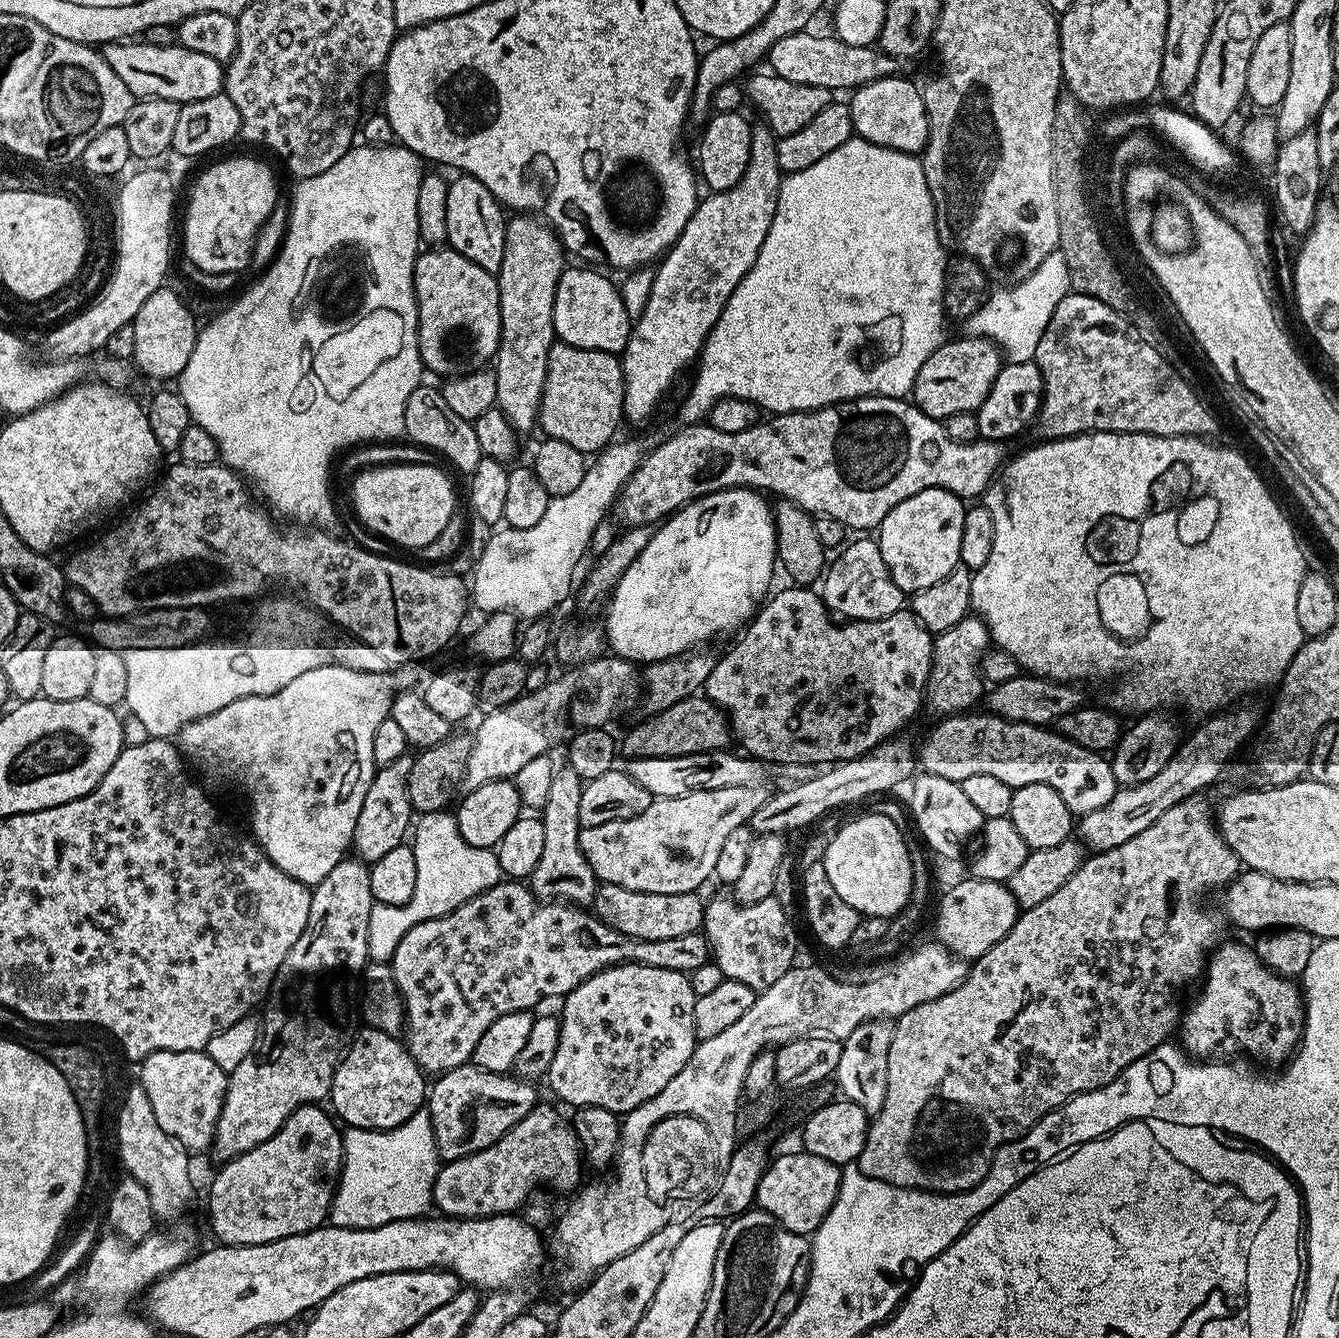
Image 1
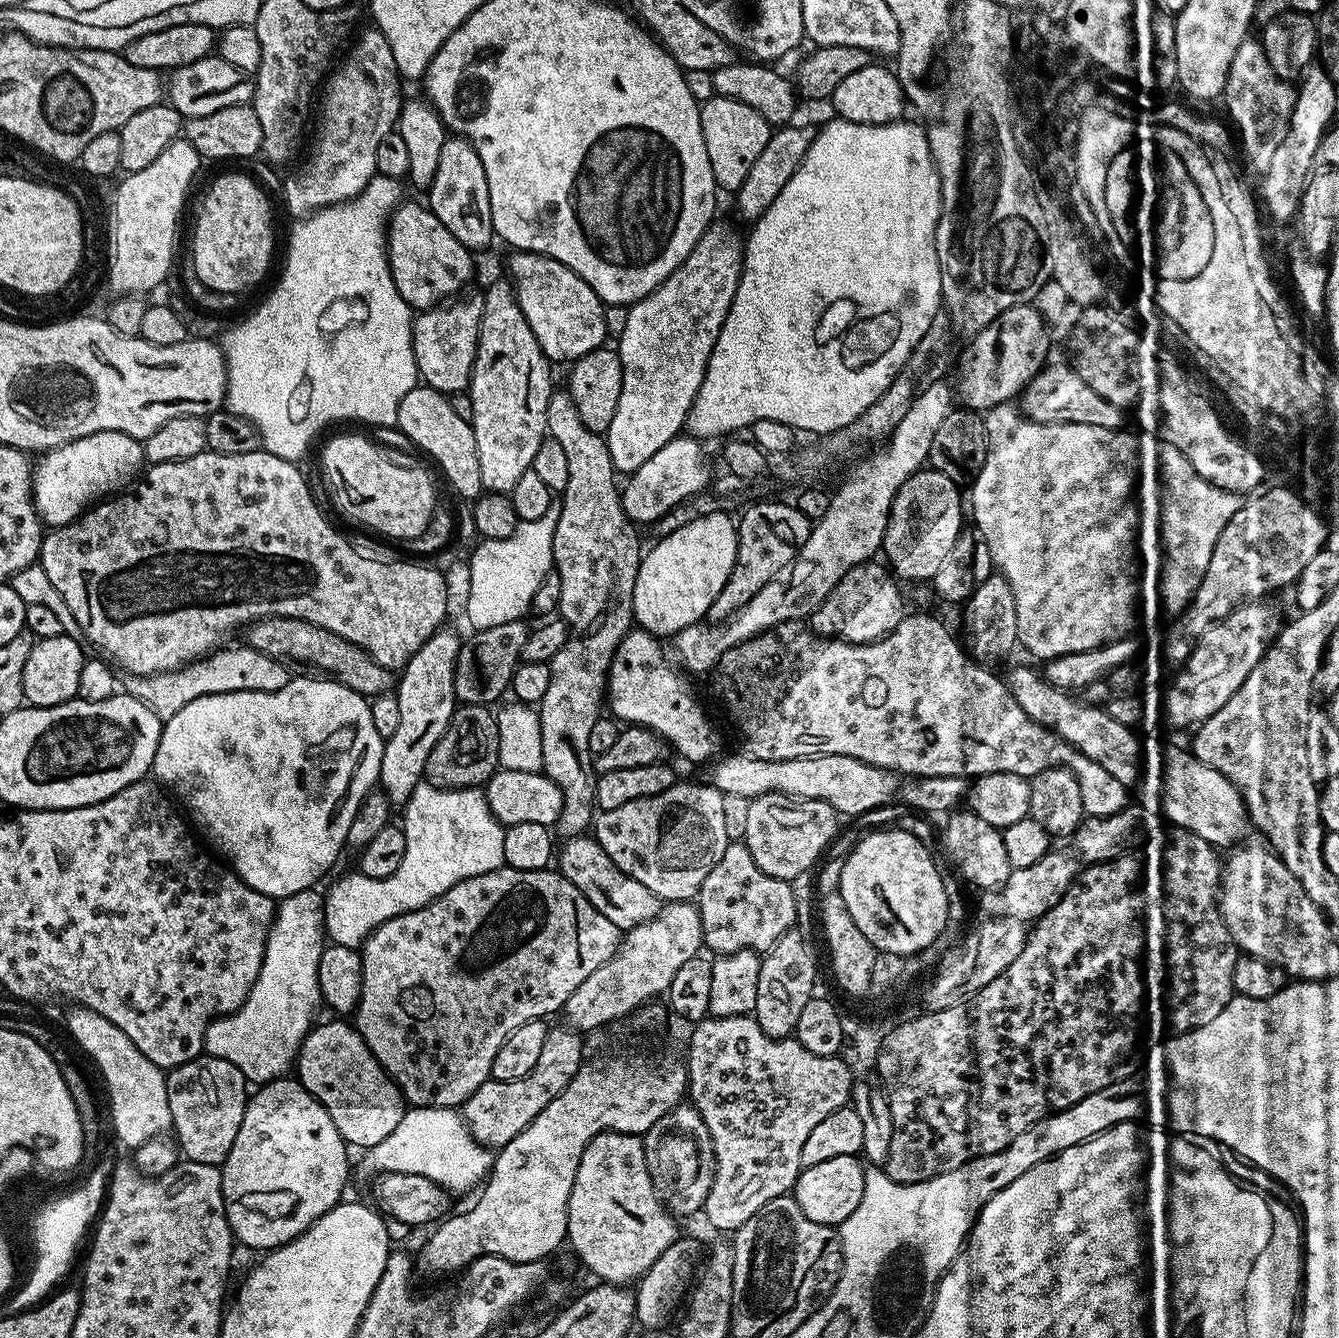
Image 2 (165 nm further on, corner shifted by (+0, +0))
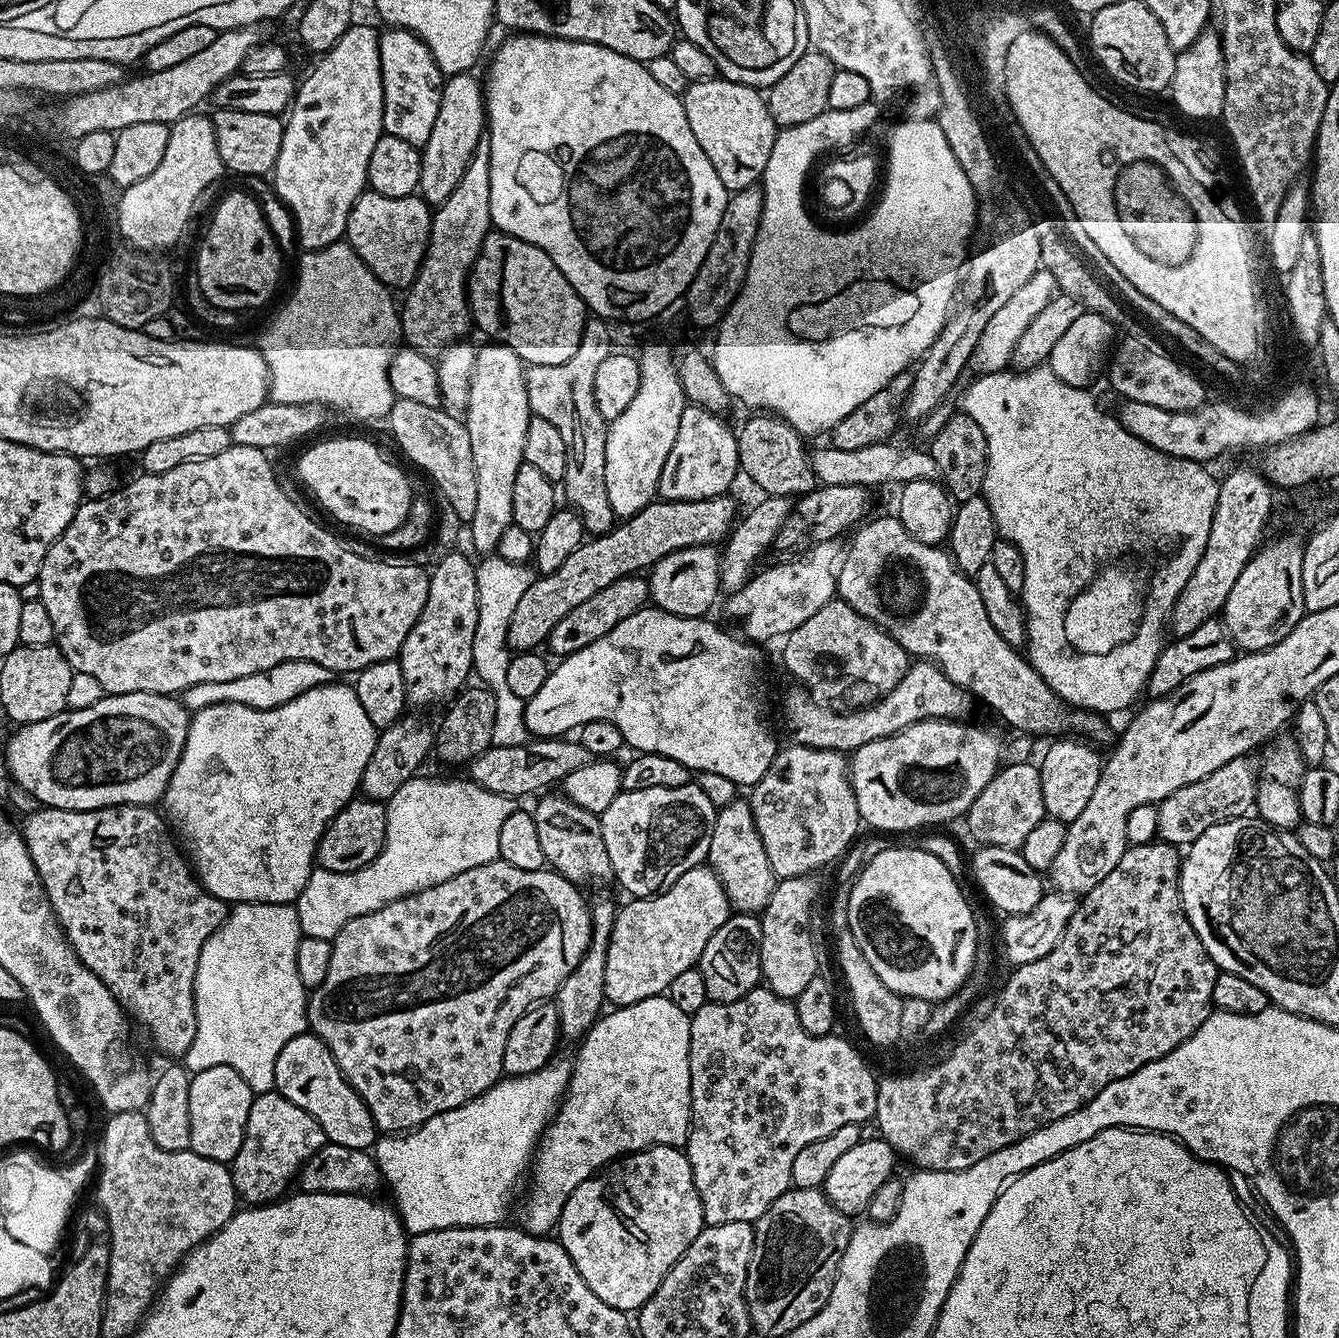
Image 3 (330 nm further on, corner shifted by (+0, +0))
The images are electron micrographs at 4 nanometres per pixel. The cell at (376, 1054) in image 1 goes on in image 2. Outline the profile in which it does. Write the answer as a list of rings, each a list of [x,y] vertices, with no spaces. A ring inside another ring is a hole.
[[[332,1019],[336,1020],[317,1023],[308,1029],[294,1061],[294,1072],[300,1085],[334,1118],[334,1126],[338,1126],[344,1143],[353,1149],[367,1150],[378,1146],[386,1134],[394,1134],[404,1117],[406,1101],[400,1087],[384,1073],[355,1027],[343,1024],[340,1021],[343,1019]]]

